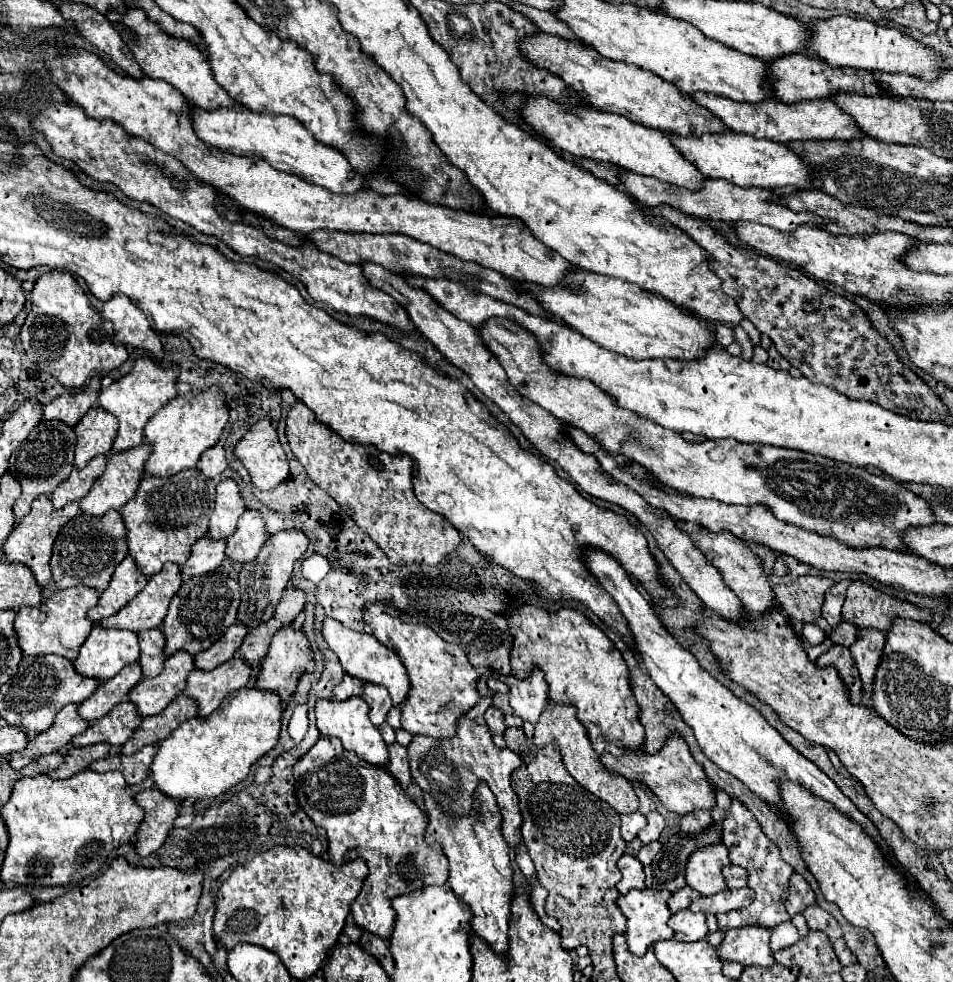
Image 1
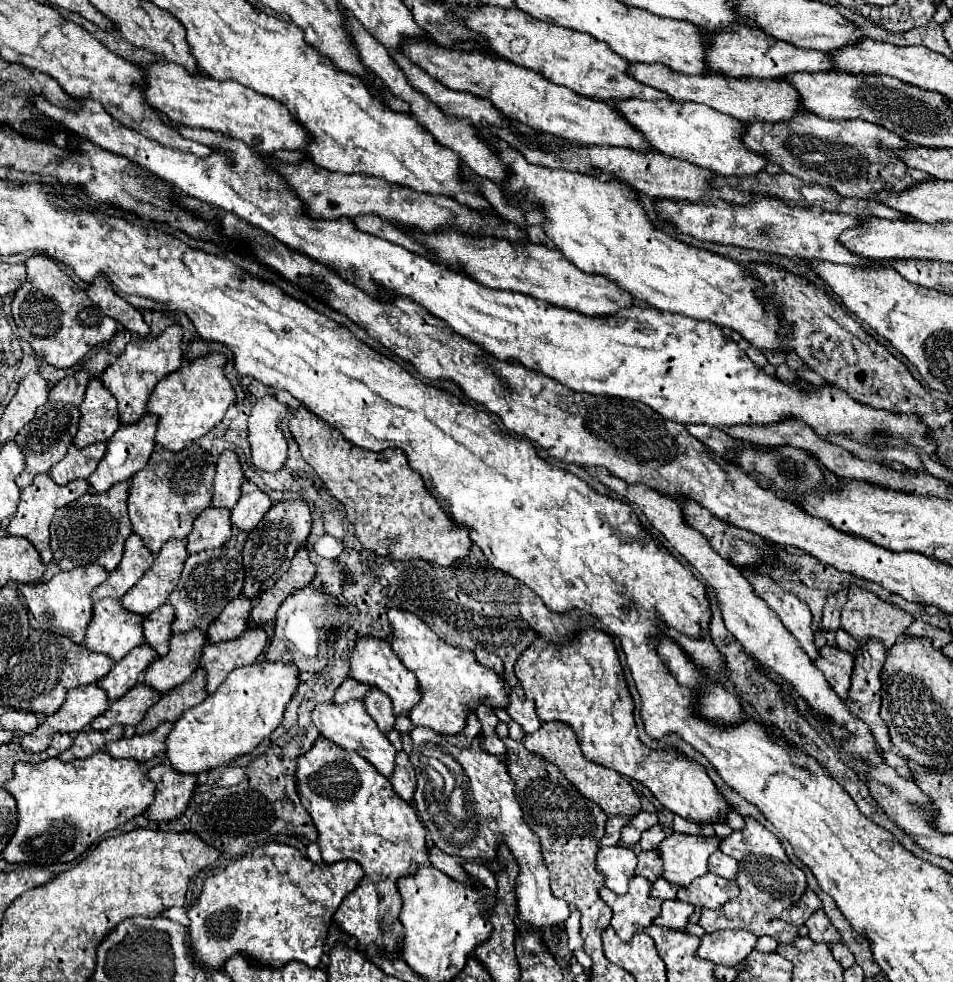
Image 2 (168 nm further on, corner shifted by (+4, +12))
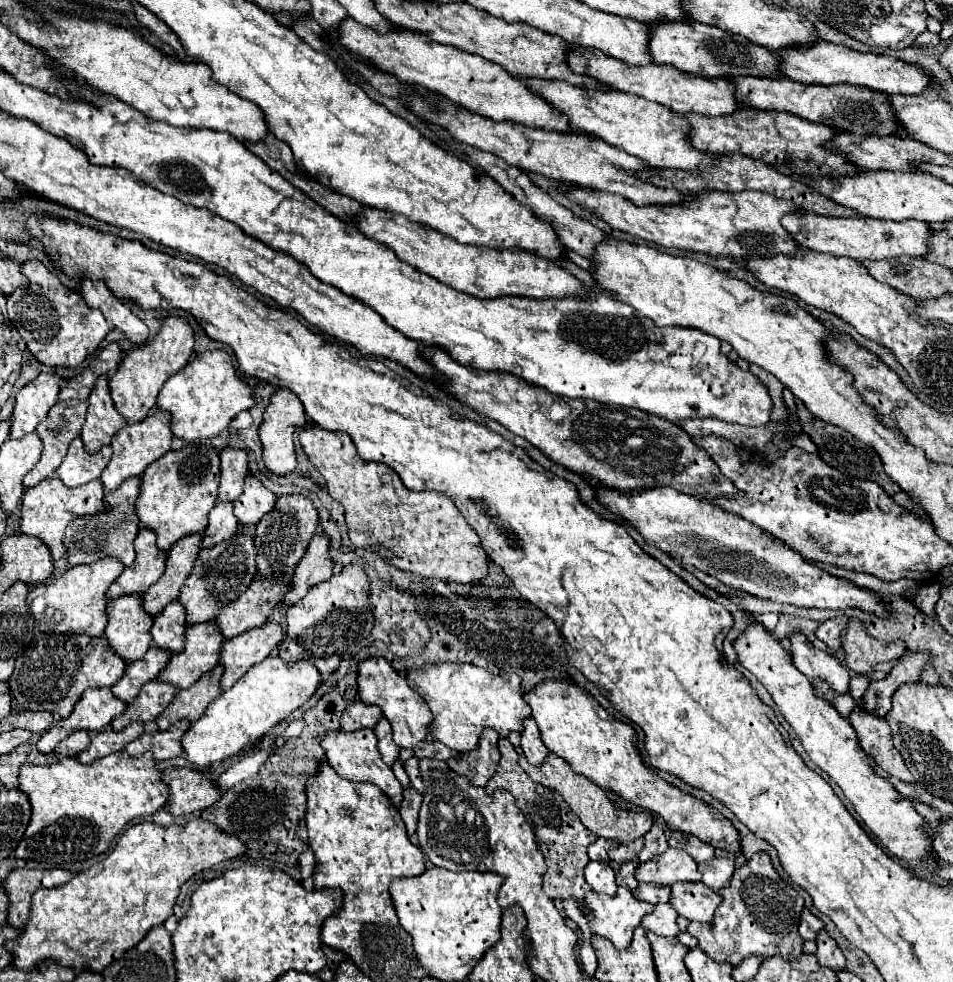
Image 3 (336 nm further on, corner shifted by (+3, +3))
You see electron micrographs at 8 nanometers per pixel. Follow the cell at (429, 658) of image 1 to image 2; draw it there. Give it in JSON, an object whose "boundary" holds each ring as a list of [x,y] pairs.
{"boundary":[[[393,607],[388,610],[387,617],[395,629],[393,651],[401,663],[415,673],[421,687],[421,701],[409,713],[413,725],[429,727],[443,735],[457,735],[465,729],[467,715],[479,705],[487,705],[491,709],[509,707],[509,691],[505,681],[493,669],[479,665],[471,651],[449,647],[409,611]]]}

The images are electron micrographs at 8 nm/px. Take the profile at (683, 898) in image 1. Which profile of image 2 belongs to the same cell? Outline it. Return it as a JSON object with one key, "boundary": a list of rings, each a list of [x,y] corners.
{"boundary":[[[657,879],[651,887],[653,897],[659,897],[659,899],[675,899],[677,891],[679,891],[677,885],[671,885],[669,881],[661,881],[661,879]]]}

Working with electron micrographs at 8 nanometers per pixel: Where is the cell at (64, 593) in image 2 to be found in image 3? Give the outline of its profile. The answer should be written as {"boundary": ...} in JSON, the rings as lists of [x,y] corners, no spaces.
{"boundary":[[[112,558],[70,568],[58,580],[30,588],[26,596],[28,608],[46,632],[88,634],[92,638],[100,638],[106,628],[106,590],[120,576],[122,570],[124,566]]]}

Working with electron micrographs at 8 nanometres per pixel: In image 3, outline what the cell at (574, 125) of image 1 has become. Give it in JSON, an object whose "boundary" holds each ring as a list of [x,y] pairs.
{"boundary":[[[346,18],[338,28],[338,36],[348,50],[368,58],[380,70],[394,74],[402,82],[434,90],[458,106],[466,106],[466,110],[472,110],[474,114],[492,118],[496,122],[524,122],[524,126],[540,126],[540,130],[572,130],[572,134],[584,134],[584,130],[576,130],[568,122],[566,114],[560,114],[556,106],[540,98],[540,94],[536,94],[524,80],[508,74],[502,66],[496,66],[494,62],[488,62],[476,54],[438,44],[426,34],[394,30],[382,36],[376,30]]]}

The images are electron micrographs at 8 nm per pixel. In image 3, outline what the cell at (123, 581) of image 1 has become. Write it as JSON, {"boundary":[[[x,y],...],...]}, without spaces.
{"boundary":[[[144,528],[138,532],[134,540],[134,550],[134,566],[124,568],[124,572],[112,582],[112,586],[106,592],[108,600],[126,594],[144,594],[164,574],[166,552],[156,548],[156,536],[152,534],[152,530]]]}

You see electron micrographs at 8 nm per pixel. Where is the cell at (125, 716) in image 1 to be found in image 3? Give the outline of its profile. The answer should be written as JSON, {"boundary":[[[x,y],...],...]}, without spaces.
{"boundary":[[[152,680],[152,682],[146,682],[140,690],[140,694],[134,698],[134,702],[128,704],[126,712],[122,712],[120,716],[116,716],[112,722],[110,722],[110,728],[120,732],[124,730],[128,724],[132,722],[152,722],[160,716],[160,712],[172,702],[172,698],[176,696],[176,688],[174,686],[168,686],[168,684],[162,684],[158,680]]]}

